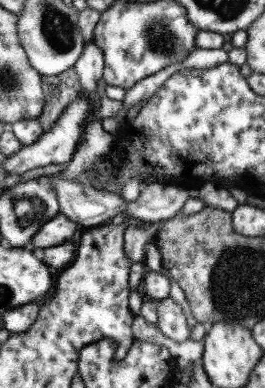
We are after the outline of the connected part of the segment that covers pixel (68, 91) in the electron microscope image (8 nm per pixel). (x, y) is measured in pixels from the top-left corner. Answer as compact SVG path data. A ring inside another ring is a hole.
M73 68L57 76L45 77L43 88L46 105L40 120L45 132L51 132L51 128L65 114L71 102L79 98L83 84L77 70Z

